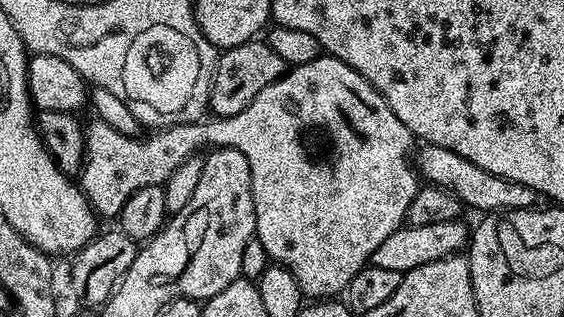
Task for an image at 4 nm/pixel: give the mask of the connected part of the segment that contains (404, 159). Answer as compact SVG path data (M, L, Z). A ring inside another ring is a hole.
M321 55L310 63L291 66L284 76L270 83L270 87L258 91L256 98L242 111L238 111L238 115L191 121L185 125L170 125L159 131L149 132L152 133L149 137L122 134L97 119L92 123L92 126L90 124L87 126L84 135L84 168L78 174L78 184L80 190L84 192L84 197L91 203L92 212L101 218L119 218L123 205L135 192L151 185L163 186L164 181L170 179L170 175L174 175L174 171L178 171L182 163L186 163L186 159L201 152L200 148L203 145L242 151L242 155L246 155L246 163L250 163L250 183L256 212L255 237L260 240L262 247L266 247L269 262L286 267L286 271L290 271L290 275L298 283L301 293L308 299L336 299L347 290L350 279L354 279L354 275L358 275L358 271L362 271L365 265L371 262L375 249L386 240L386 235L390 235L405 224L408 208L418 188L418 173L412 158L414 138L411 131L402 123L402 119L398 119L398 115L394 115L394 111L390 111L386 99L382 99L379 91L365 77L358 75L358 71L354 71L354 67L350 67L345 61L339 61L337 57L331 55Z

